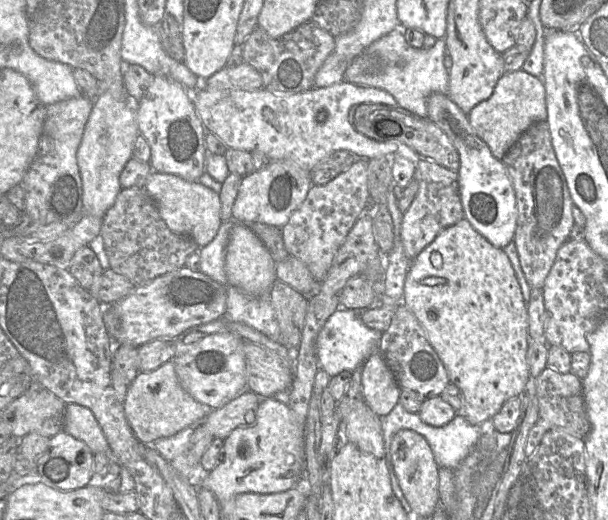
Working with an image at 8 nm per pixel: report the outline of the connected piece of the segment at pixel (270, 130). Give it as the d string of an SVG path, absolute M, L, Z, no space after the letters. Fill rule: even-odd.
M343 80L327 87L313 87L294 94L277 94L265 88L256 91L231 88L188 90L189 97L205 128L217 136L228 149L245 150L249 153L258 151L272 160L292 160L306 171L311 171L317 163L337 150L350 151L358 158L372 159L394 154L399 148L396 142L378 142L364 136L349 122L349 111L352 106L359 104L398 105L396 99L389 92L379 88L358 86Z

